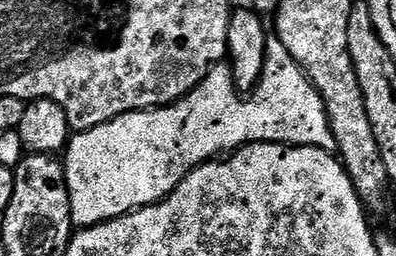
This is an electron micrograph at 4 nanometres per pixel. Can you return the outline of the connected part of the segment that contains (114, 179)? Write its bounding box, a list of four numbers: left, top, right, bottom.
[62,39,336,227]

